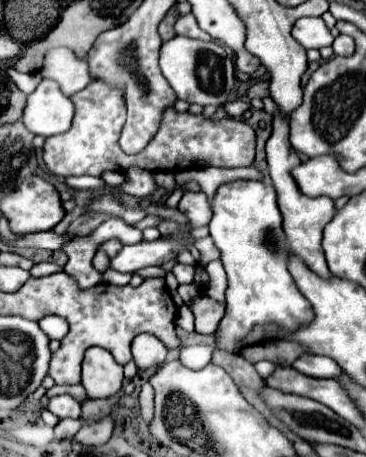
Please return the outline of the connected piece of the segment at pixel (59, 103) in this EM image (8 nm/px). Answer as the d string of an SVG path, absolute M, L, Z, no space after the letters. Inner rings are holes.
M43 79L39 87L27 97L23 123L35 135L51 137L65 133L75 115L71 97L65 95L57 81Z

